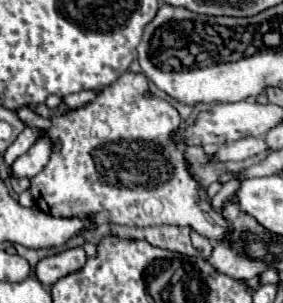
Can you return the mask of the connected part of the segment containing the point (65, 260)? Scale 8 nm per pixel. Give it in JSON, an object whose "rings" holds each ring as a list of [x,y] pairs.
{"rings":[[[70,248],[70,250],[64,250],[60,254],[54,254],[54,256],[48,256],[48,258],[42,258],[36,268],[34,268],[34,274],[36,278],[42,282],[42,286],[52,286],[58,278],[70,274],[70,272],[76,272],[84,266],[86,262],[86,252],[84,248]]]}

